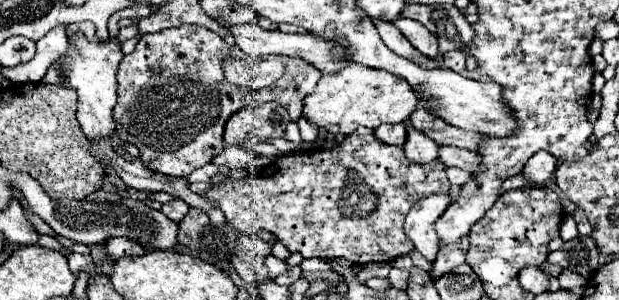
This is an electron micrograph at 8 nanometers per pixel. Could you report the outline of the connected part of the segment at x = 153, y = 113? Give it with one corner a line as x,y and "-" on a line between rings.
182,24
156,34
142,34
136,48
122,58
118,66
118,104
112,110
112,116
116,120
116,134
124,142
132,142
140,150
140,160
150,170
166,176
188,176
192,170
212,162
212,158
224,148
222,132
226,120
244,106
258,106
268,100
278,100
278,104
288,110
292,120
298,120
302,116
302,100
308,94
308,70
310,92
320,80
320,70
300,58
284,58
284,64
288,64
284,76
270,88
252,92
228,84
222,76
222,58
238,52
240,50
236,46
228,46
216,32
204,26

